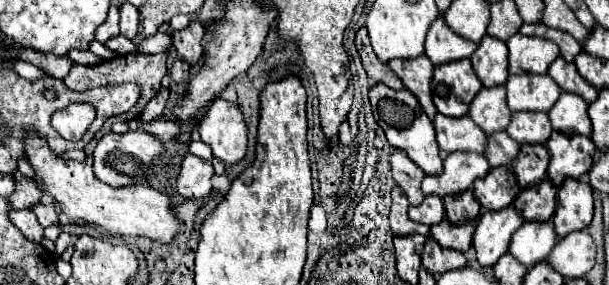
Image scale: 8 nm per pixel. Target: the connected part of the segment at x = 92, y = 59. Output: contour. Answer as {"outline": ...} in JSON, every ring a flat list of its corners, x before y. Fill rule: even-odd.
{"outline":[[71,50,67,56,76,64,81,65,96,65,103,61,101,57,96,56,90,51,81,51,81,50]]}

